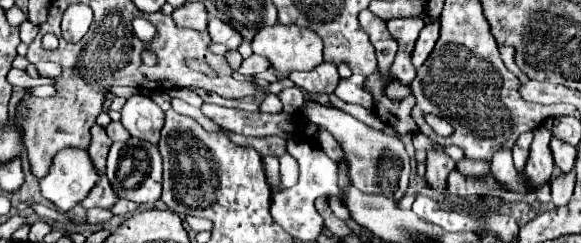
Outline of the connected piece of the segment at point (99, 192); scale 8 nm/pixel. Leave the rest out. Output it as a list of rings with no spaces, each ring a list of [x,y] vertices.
[[[100,176],[100,180],[96,182],[96,186],[90,190],[90,194],[80,202],[84,208],[112,208],[116,204],[118,196],[114,194],[110,182],[106,176]]]

